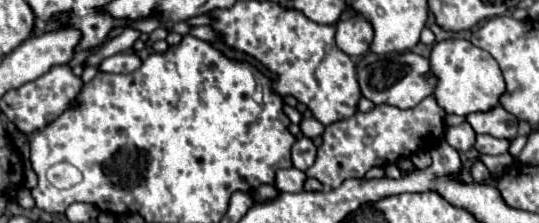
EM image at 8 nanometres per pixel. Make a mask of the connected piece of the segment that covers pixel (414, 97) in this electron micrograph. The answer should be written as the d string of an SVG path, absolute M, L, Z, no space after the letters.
M402 52L402 54L388 54L384 58L378 58L376 62L360 68L356 72L358 84L362 90L362 96L368 98L374 104L390 104L396 108L414 108L422 98L430 96L434 92L436 78L428 76L430 64L426 58L414 54L414 52Z

